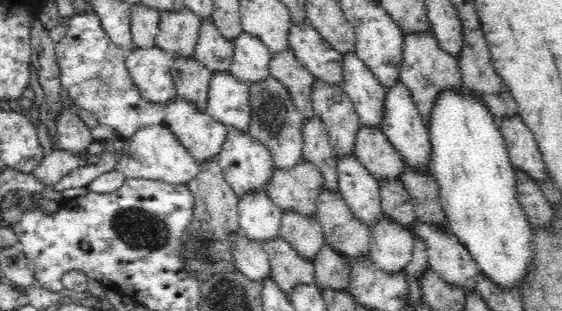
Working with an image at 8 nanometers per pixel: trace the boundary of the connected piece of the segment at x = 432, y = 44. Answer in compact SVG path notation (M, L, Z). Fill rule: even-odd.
M433 32L410 33L404 35L402 43L402 67L400 67L401 82L408 88L410 95L424 120L424 124L431 121L432 107L438 101L440 91L458 91L462 87L462 72L458 59L446 53L437 42Z

